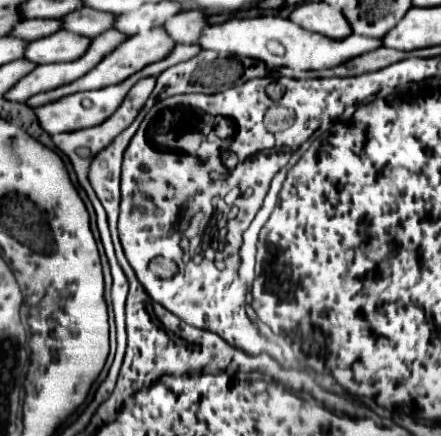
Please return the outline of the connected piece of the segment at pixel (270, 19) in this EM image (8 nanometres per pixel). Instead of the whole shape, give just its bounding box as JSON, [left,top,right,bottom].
[196,16,380,70]

